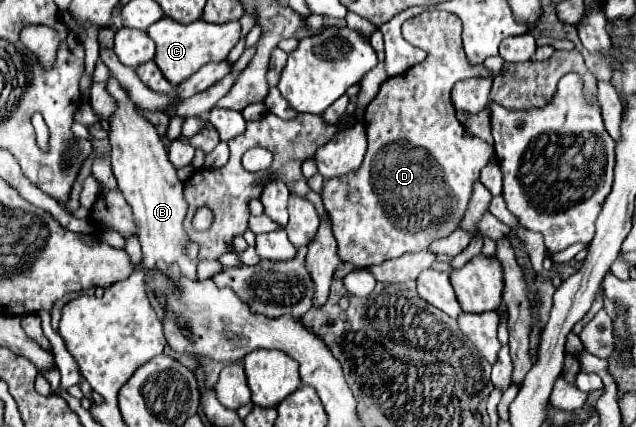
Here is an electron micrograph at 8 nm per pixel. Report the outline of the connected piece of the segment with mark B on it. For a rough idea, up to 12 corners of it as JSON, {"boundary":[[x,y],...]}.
{"boundary":[[114,75],[110,161],[146,269],[196,281],[184,183]]}

